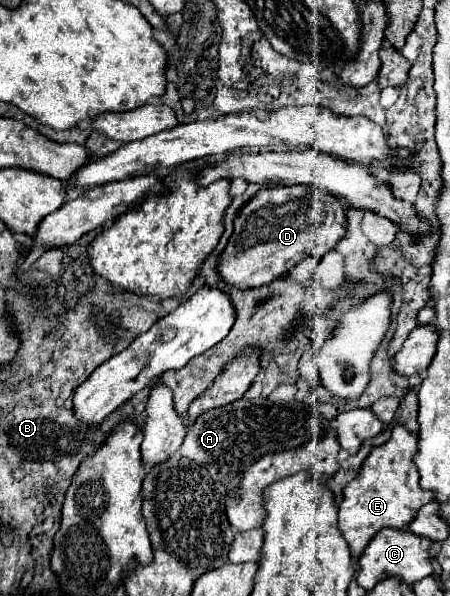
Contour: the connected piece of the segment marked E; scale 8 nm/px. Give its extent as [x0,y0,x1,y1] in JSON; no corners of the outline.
[340,424,432,560]

